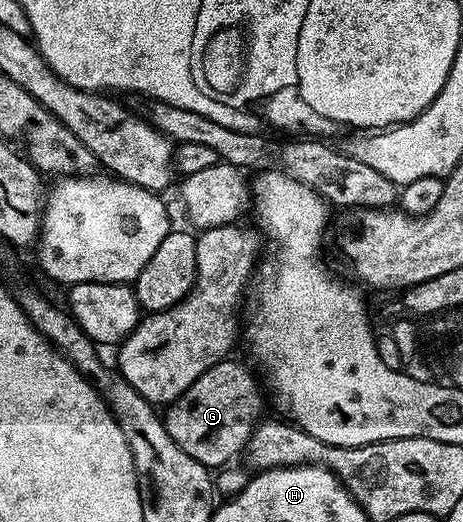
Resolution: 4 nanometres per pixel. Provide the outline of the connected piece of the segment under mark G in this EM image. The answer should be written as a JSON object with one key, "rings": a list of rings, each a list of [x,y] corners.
{"rings":[[[229,358],[210,366],[190,390],[167,405],[162,419],[170,438],[174,438],[177,446],[186,450],[194,462],[202,462],[202,466],[210,470],[219,470],[231,465],[235,461],[232,459],[245,451],[252,429],[265,415],[264,400],[266,404],[261,381],[260,384],[256,381],[255,374],[246,365]]]}

